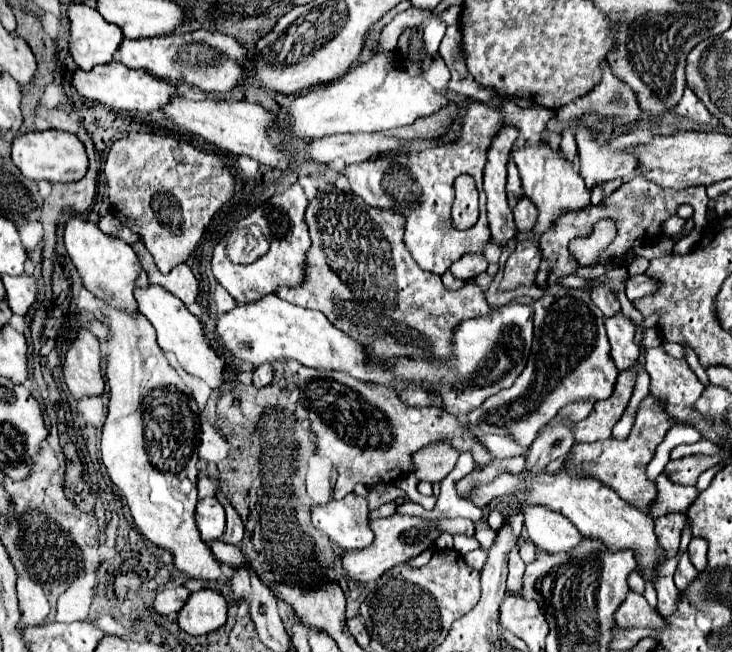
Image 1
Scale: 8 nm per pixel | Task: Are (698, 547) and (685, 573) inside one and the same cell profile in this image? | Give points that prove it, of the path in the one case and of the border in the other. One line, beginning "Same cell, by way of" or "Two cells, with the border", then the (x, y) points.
Two cells, with the border (688, 551), (688, 557), (691, 559), (693, 566), (697, 569), (697, 572), (700, 573)

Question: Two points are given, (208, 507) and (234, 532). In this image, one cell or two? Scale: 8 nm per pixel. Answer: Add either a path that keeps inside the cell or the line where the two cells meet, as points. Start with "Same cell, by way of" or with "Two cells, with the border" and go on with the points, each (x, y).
Two cells, with the border (216, 497), (219, 499), (219, 502), (223, 505), (226, 514), (226, 530), (224, 531), (223, 536), (221, 536), (221, 539)

